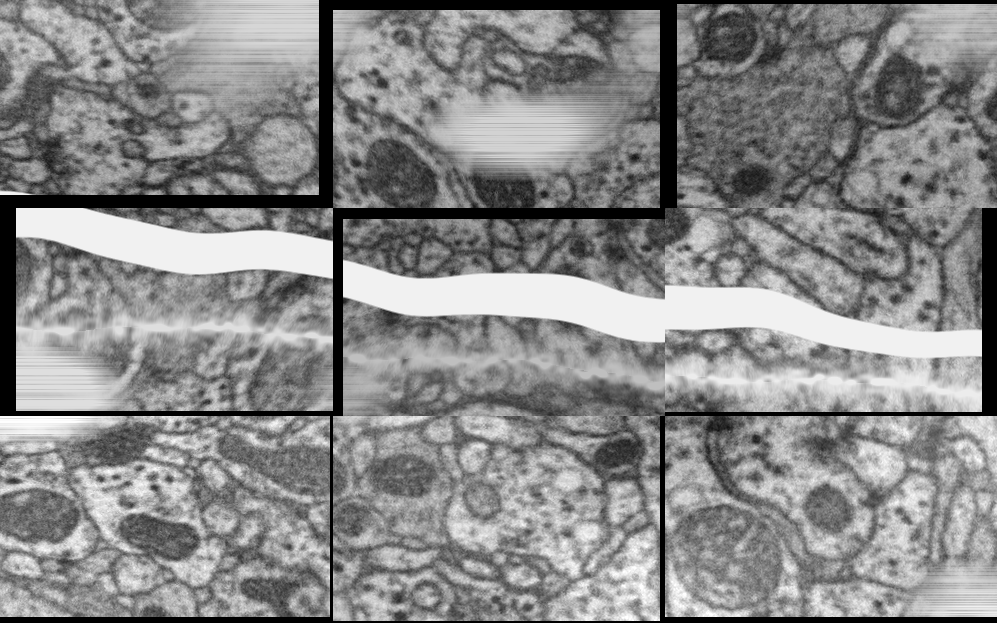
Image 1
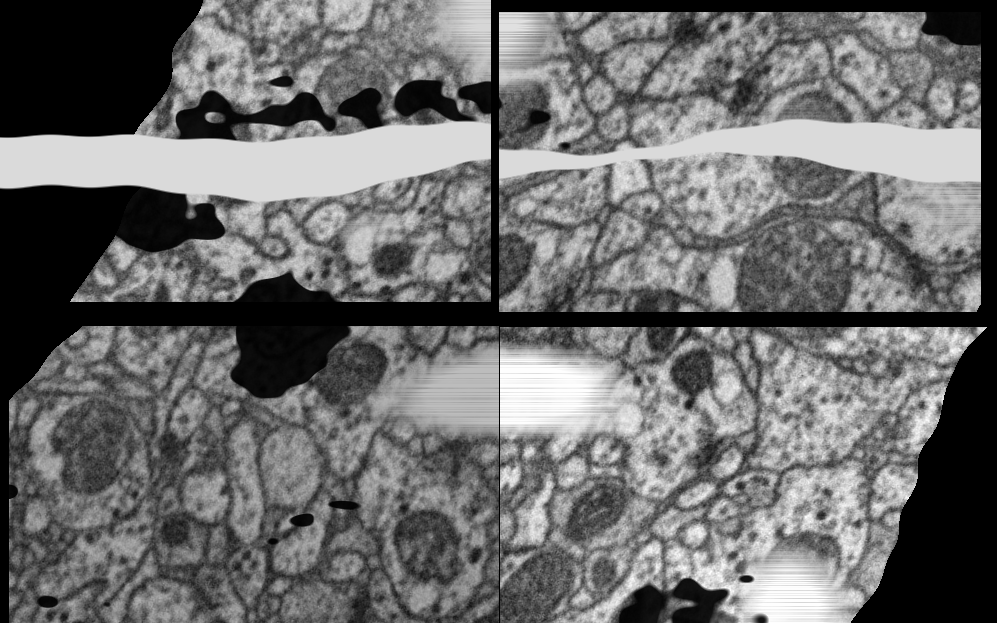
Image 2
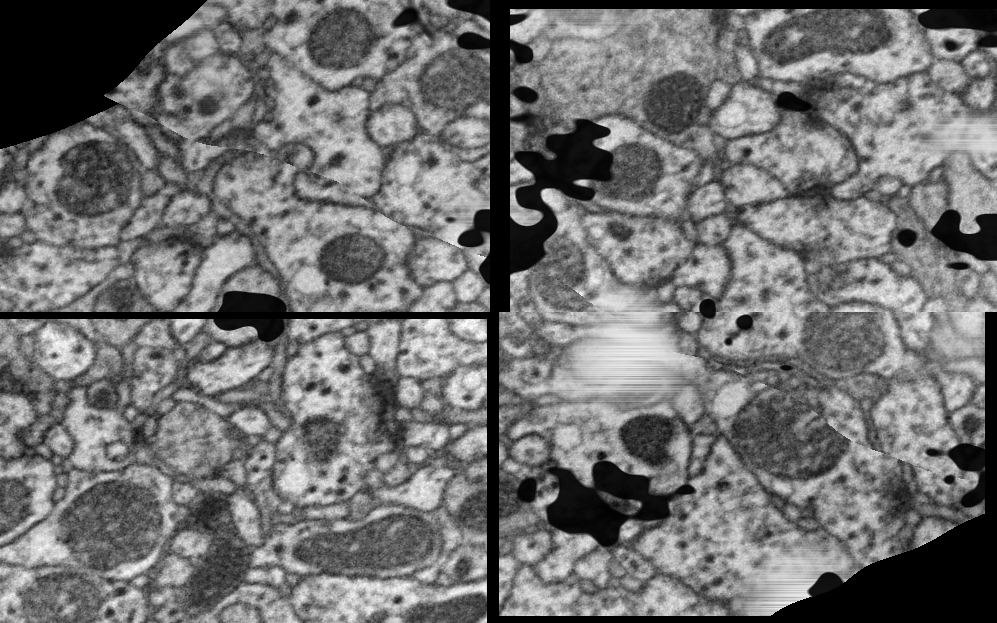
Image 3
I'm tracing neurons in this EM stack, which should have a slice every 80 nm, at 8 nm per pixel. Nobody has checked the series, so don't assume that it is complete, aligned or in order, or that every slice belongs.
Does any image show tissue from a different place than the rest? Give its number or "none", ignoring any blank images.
none

